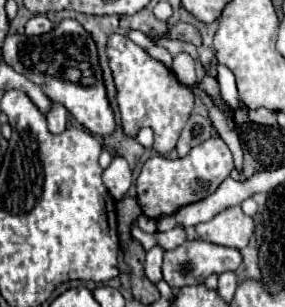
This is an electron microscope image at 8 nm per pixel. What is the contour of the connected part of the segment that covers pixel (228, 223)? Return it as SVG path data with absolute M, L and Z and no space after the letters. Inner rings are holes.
M229 207L215 215L211 221L195 227L203 241L243 249L253 235L253 219L241 211L241 207Z

